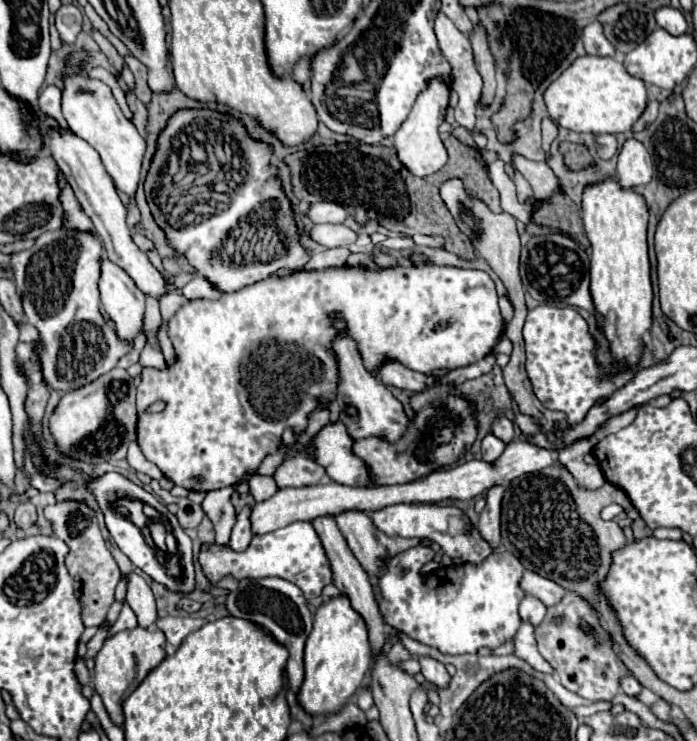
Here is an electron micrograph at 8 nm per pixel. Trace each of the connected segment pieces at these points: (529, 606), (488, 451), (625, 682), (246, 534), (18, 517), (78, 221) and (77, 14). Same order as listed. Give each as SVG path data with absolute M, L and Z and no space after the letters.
M530 594L524 596L524 600L520 602L520 616L524 622L538 626L544 620L544 614L546 614L546 606L538 598L532 598Z
M486 436L484 442L482 442L482 458L486 462L494 462L504 452L504 446L506 444L502 440L498 440L496 436Z
M626 676L626 678L622 678L622 690L628 696L638 696L644 690L644 686L640 686L640 682L636 682L634 676Z
M244 506L240 512L238 512L238 522L236 526L232 528L232 538L230 538L230 548L240 552L240 550L246 550L252 542L252 532L250 532L250 506Z
M22 502L16 508L14 522L18 528L30 528L36 522L36 508L30 502Z
M60 174L60 190L62 190L62 204L64 204L64 218L66 224L70 228L78 228L78 230L88 230L94 232L92 220L84 214L84 210L80 208L80 202L74 198L74 192L70 188L70 184L64 180L64 176Z
M74 4L62 6L56 12L56 28L64 44L74 44L78 32L82 30L82 12Z

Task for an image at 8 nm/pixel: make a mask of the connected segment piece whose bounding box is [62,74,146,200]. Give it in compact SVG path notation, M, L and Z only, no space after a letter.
M84 74L66 76L64 92L62 92L62 114L64 114L70 130L76 136L84 138L100 154L100 160L102 160L108 176L112 178L114 186L120 192L124 192L130 200L134 200L138 184L140 184L146 140L138 134L136 126L124 118L110 88L104 82L92 80Z

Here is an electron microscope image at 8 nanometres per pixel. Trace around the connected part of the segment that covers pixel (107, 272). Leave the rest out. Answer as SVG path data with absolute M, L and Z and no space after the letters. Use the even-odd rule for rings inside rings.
M102 260L102 276L100 276L100 302L106 314L116 324L116 334L124 342L134 342L138 332L142 330L142 318L146 312L146 298L134 286L132 278L124 274L110 260Z

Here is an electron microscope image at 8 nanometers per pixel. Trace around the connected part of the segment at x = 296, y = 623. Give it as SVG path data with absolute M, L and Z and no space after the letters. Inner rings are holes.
M284 578L242 580L236 590L228 592L226 610L230 616L244 618L248 622L258 624L264 632L268 632L278 644L282 644L290 652L286 672L288 672L288 680L290 680L292 690L298 692L302 678L304 678L304 666L302 666L304 644L306 644L306 638L312 630L312 612L308 610L302 590Z

